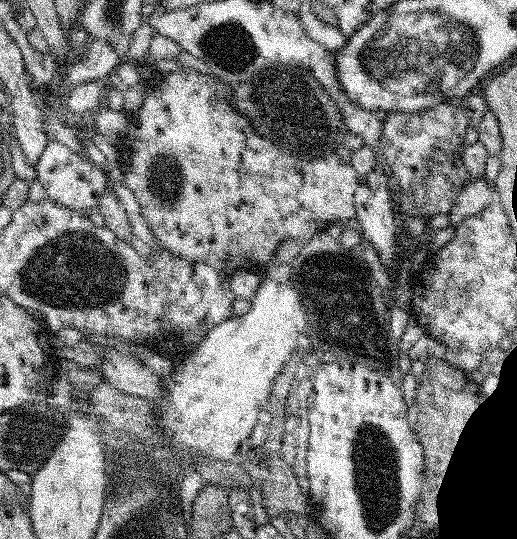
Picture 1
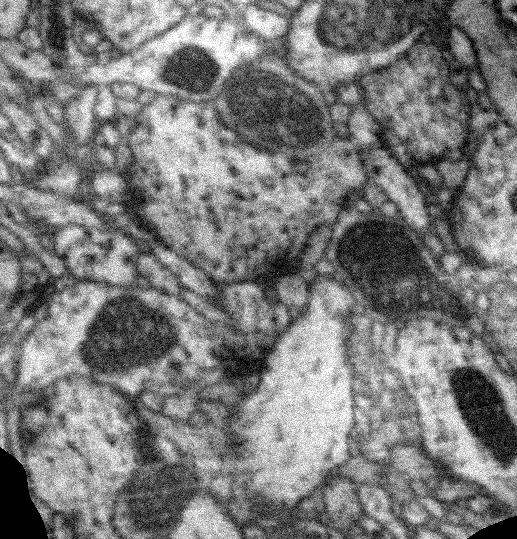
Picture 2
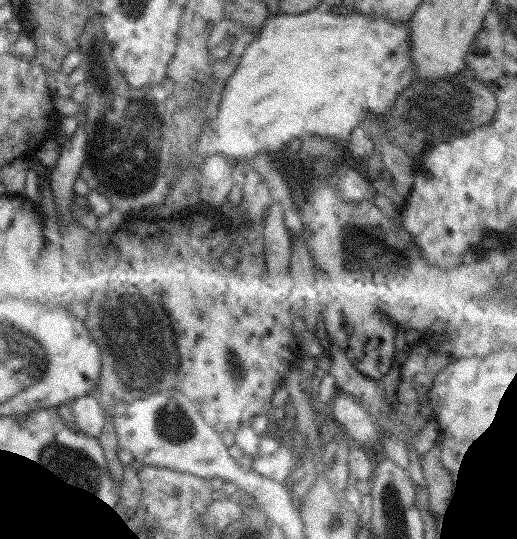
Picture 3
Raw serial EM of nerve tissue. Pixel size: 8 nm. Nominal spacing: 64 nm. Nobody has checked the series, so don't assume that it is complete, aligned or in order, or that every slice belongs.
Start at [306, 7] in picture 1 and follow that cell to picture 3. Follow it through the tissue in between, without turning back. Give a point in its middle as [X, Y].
[90, 417]

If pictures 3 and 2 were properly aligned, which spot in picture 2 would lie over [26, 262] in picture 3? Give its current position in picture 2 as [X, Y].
[391, 117]

